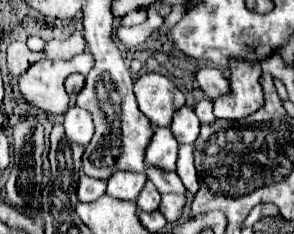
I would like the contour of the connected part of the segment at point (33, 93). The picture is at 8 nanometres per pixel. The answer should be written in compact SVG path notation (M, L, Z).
M81 54L73 60L39 60L19 76L19 92L31 108L43 110L49 118L65 114L69 108L69 94L63 82L73 72L87 74L93 66L93 58Z

